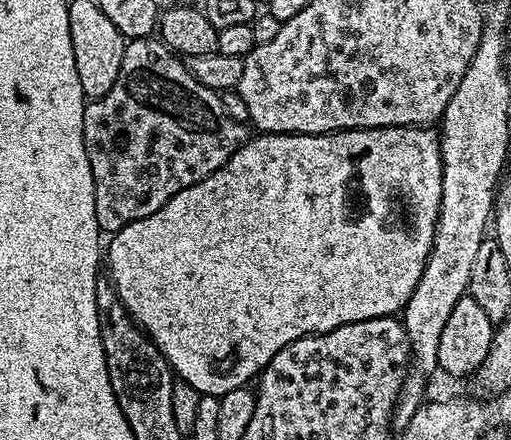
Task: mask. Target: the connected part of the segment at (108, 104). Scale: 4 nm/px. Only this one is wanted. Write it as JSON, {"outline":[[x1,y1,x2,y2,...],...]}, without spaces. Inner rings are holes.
{"outline":[[154,36,128,40,125,55,121,59,121,71,117,71,117,83,113,83,113,87,109,87,109,91,105,91,103,97,88,100,83,107,83,142,85,143,85,155,89,155,89,167,93,171,95,210,100,230,104,234,113,235,121,227,153,215,153,211,160,209,170,197,177,195,182,189,193,187,201,179,205,179,210,173,221,168,249,140,247,129,248,126,244,122,233,119,233,115,225,111,222,96,197,80,189,71,186,60,178,56,169,46,164,45]]}

